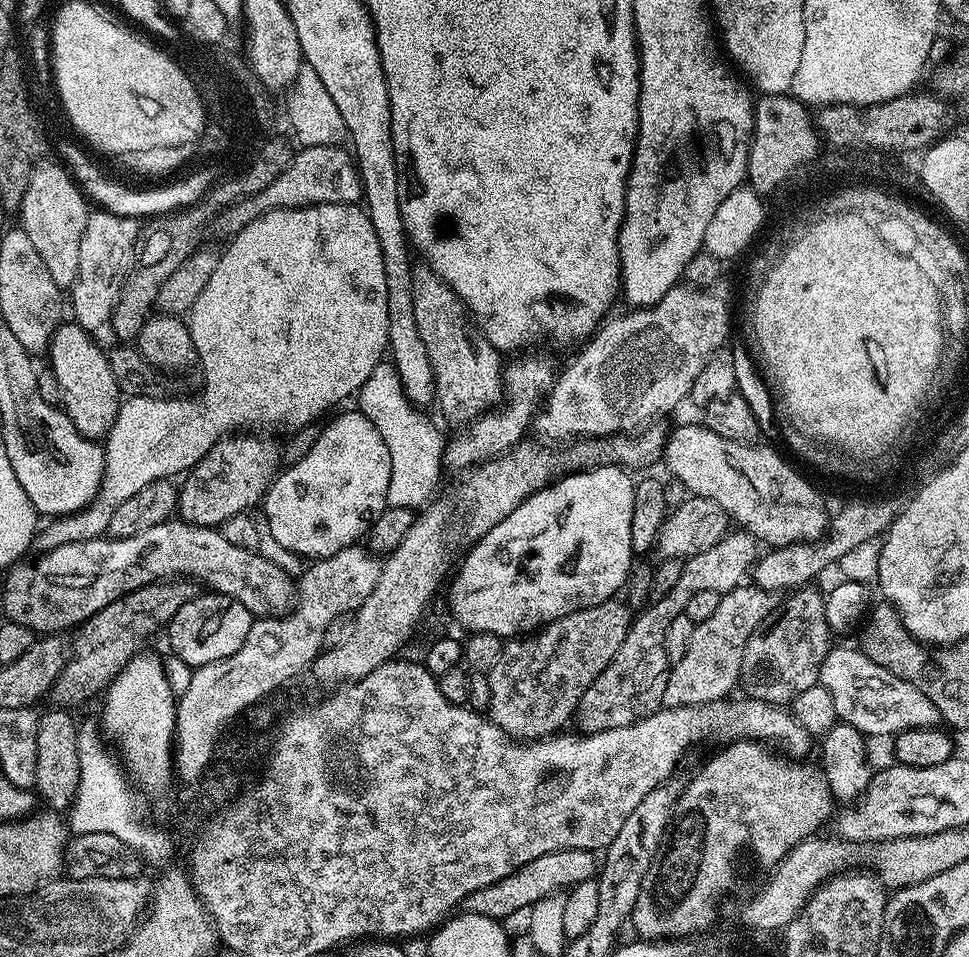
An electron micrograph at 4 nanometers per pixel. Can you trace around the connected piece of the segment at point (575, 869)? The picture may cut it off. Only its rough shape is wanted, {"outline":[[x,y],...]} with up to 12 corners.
{"outline":[[569,848],[534,858],[468,894],[466,913],[503,921],[593,879],[593,851]]}

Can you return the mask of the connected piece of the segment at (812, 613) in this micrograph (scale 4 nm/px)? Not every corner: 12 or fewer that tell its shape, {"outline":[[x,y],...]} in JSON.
{"outline":[[795,589],[750,638],[740,684],[788,706],[834,647],[825,593]]}

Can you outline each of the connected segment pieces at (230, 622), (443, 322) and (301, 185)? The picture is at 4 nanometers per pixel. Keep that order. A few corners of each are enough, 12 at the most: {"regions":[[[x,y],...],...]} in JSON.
{"regions":[[[211,590],[166,629],[171,655],[191,668],[230,658],[253,615]],[[413,267],[435,403],[467,426],[503,401],[505,361],[450,285]],[[301,147],[266,190],[221,212],[224,238],[280,208],[361,203],[347,147]]]}

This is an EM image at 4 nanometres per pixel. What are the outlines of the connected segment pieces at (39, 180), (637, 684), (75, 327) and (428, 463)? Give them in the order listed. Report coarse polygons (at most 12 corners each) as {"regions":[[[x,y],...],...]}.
{"regions":[[[68,168],[34,169],[18,219],[68,290],[90,204]],[[729,530],[684,560],[678,586],[633,619],[590,682],[581,733],[660,711],[670,671],[666,630],[702,590],[749,579],[756,537]],[[61,323],[46,356],[63,412],[87,440],[105,439],[122,393],[108,352]],[[382,362],[359,411],[388,443],[388,507],[437,495],[445,437]]]}

